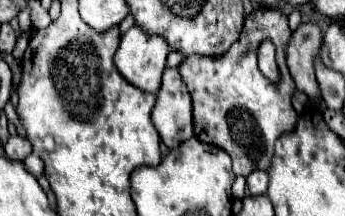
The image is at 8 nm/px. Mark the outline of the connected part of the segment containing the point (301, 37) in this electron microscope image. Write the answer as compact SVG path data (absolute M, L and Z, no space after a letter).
M301 23L293 31L293 37L289 39L289 45L285 49L289 73L297 89L307 93L309 97L319 97L313 59L315 59L315 53L319 53L321 49L321 37L323 33L315 23Z

